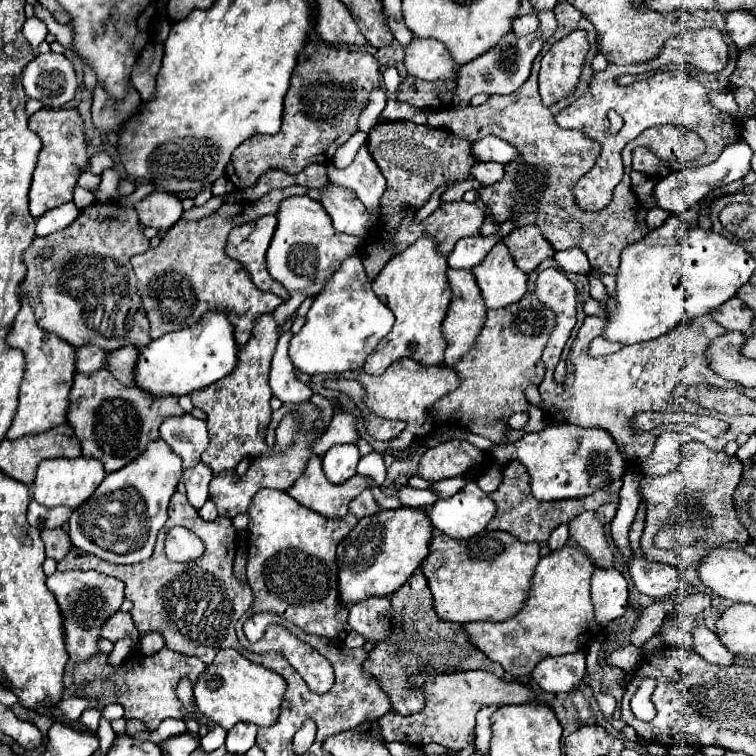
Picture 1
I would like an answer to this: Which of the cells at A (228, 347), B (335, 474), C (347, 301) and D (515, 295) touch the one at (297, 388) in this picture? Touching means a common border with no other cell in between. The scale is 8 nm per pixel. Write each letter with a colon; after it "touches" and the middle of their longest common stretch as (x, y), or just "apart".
A: apart
B: apart
C: touches (288, 354)
D: apart

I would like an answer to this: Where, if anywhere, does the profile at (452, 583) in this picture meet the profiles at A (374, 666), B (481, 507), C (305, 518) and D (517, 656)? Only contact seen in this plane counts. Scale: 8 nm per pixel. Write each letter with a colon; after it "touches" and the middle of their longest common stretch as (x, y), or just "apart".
A: touches (432, 600)
B: touches (462, 538)
C: apart
D: touches (520, 609)

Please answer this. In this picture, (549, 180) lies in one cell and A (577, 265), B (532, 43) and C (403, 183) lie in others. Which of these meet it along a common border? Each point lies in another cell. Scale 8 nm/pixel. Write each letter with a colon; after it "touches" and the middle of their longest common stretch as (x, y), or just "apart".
A: touches (580, 250)
B: touches (534, 57)
C: touches (450, 130)

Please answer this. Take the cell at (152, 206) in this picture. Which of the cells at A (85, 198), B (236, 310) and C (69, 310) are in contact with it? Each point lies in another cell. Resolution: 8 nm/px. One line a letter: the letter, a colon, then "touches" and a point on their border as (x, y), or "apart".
A: apart
B: touches (172, 225)
C: touches (137, 218)

